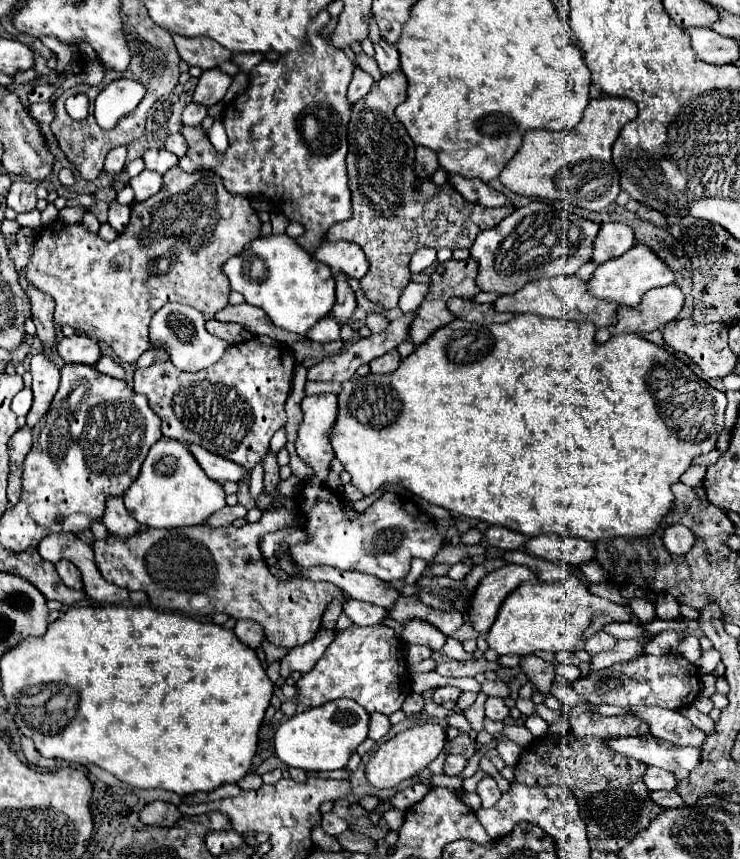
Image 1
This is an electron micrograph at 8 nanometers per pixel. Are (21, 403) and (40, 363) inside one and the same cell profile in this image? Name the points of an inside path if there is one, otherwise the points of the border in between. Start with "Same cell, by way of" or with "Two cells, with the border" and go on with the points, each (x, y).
Two cells, with the border (26, 416), (28, 416), (28, 413), (30, 412), (30, 409), (33, 405), (32, 388)

